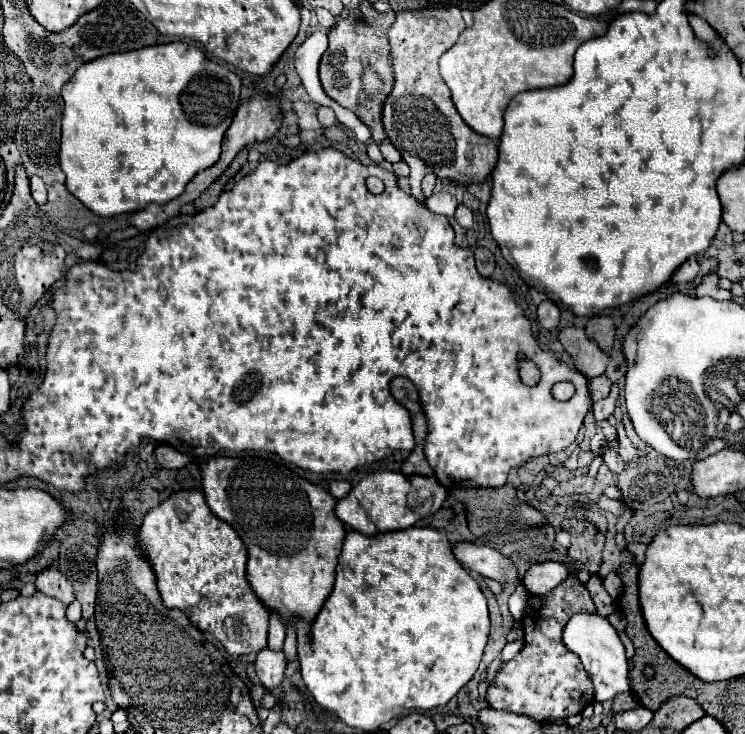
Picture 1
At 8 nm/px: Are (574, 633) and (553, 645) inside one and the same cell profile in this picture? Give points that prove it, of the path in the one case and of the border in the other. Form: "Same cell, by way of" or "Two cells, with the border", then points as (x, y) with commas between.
Two cells, with the border (594, 701), (593, 683), (587, 672), (585, 672), (579, 656), (565, 646), (563, 630), (567, 622), (575, 614), (595, 612)

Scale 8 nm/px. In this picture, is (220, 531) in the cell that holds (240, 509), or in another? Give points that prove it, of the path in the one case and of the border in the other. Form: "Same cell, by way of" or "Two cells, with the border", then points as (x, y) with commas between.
Two cells, with the border (201, 490), (211, 512), (223, 520), (223, 522), (230, 524), (231, 528), (235, 529), (235, 532), (245, 543), (248, 552), (246, 563), (248, 579)

